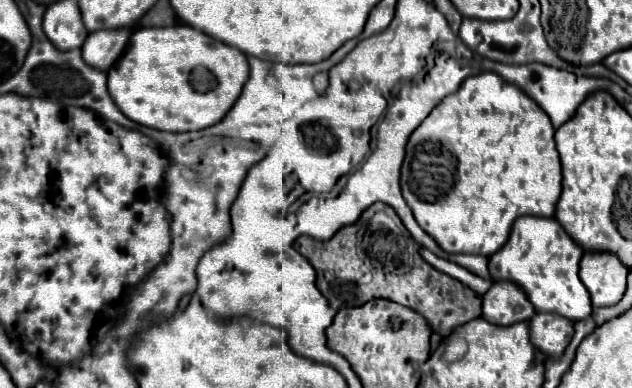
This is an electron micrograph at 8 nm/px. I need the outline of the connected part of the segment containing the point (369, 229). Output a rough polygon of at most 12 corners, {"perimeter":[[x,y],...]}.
{"perimeter":[[372,204],[330,240],[300,236],[334,310],[384,298],[442,338],[480,296],[426,264],[396,212]]}

